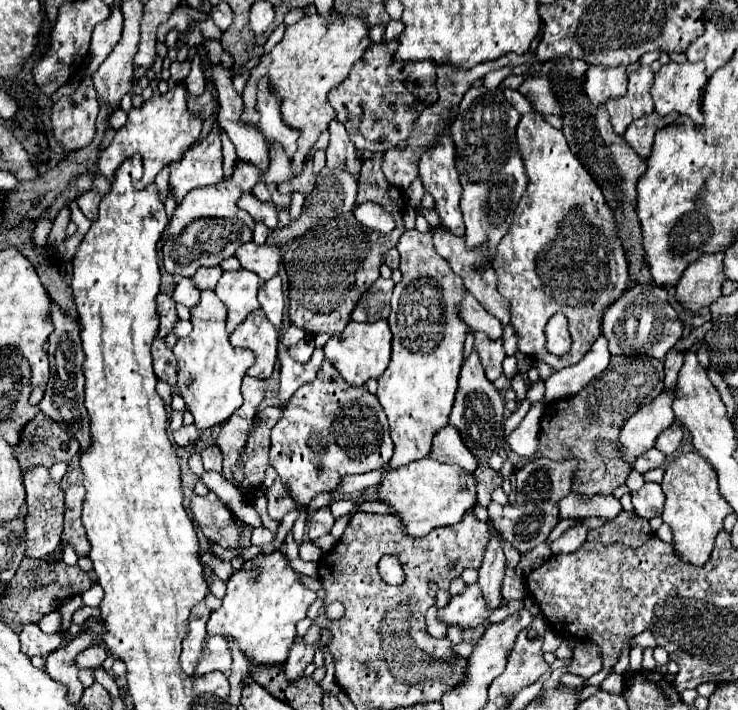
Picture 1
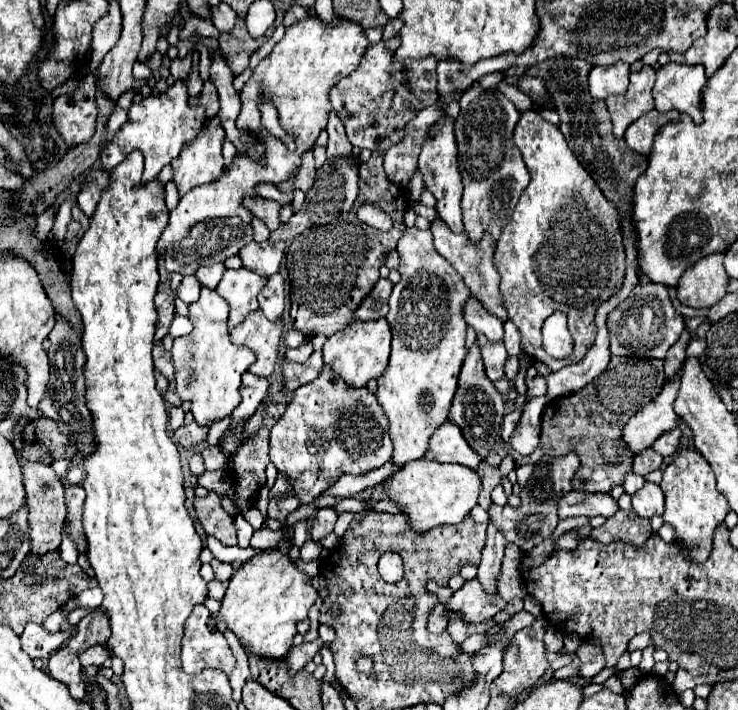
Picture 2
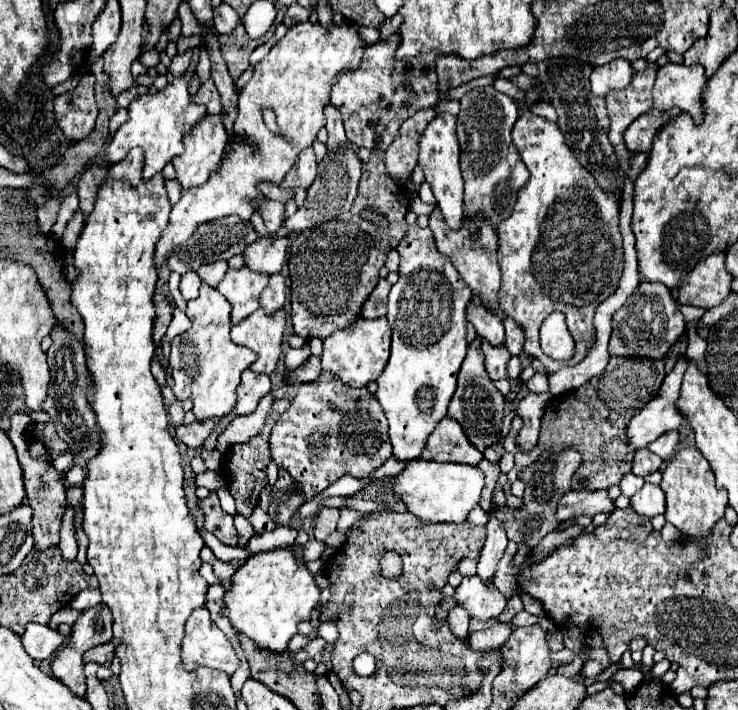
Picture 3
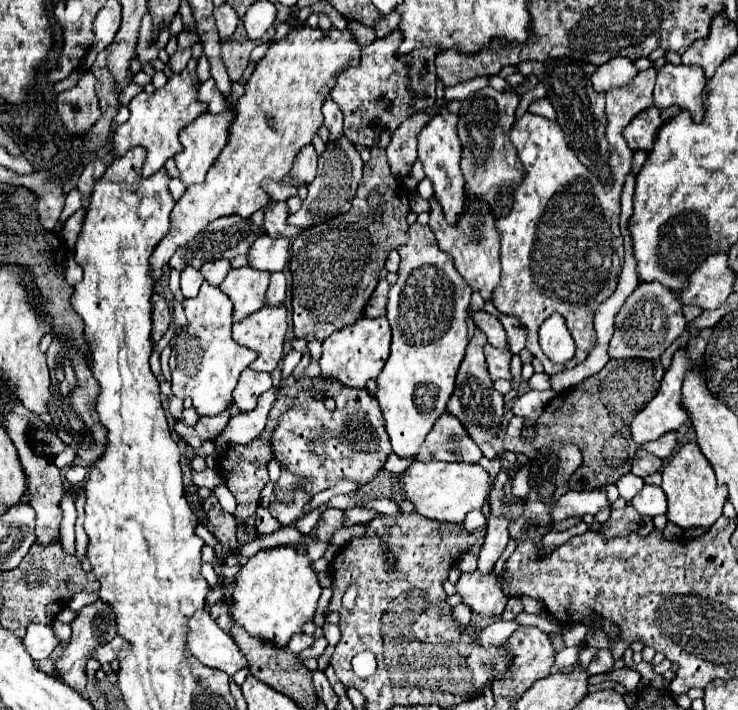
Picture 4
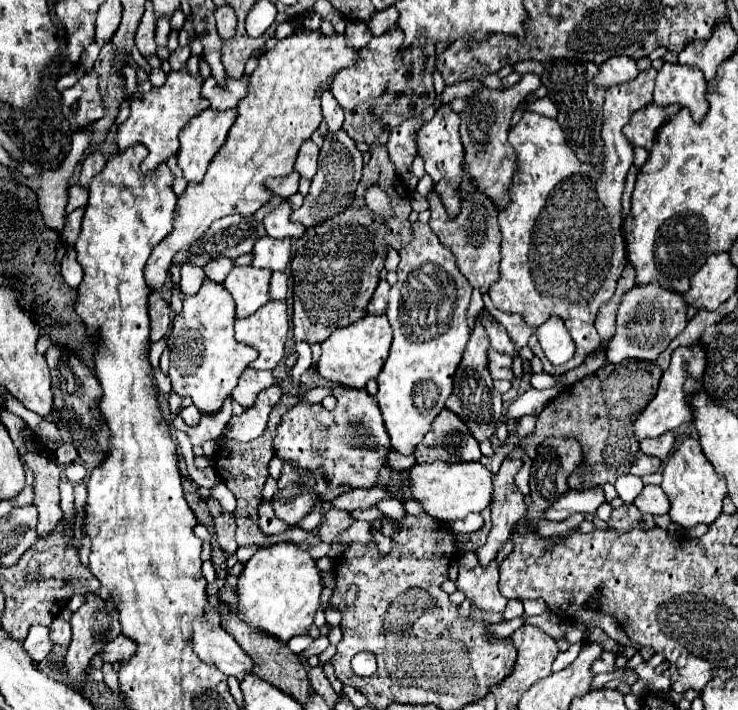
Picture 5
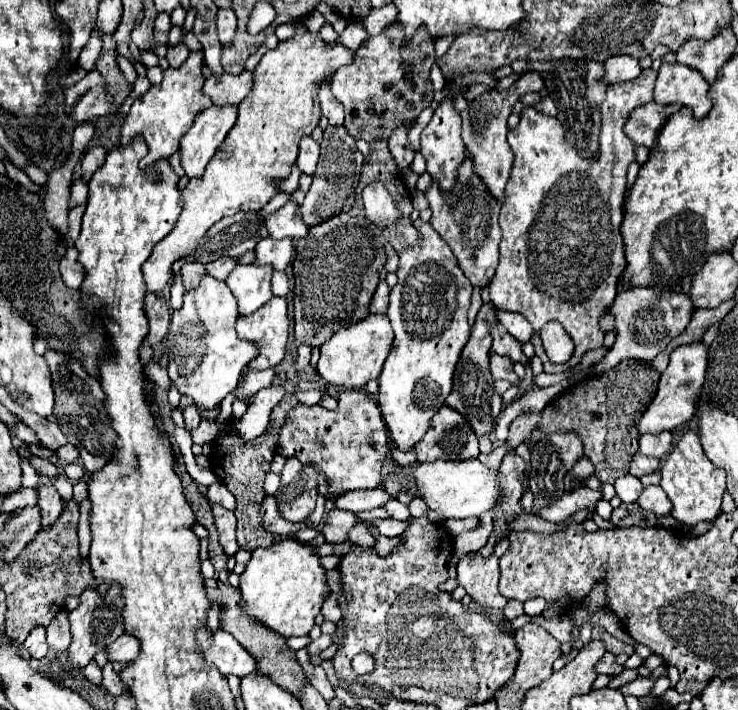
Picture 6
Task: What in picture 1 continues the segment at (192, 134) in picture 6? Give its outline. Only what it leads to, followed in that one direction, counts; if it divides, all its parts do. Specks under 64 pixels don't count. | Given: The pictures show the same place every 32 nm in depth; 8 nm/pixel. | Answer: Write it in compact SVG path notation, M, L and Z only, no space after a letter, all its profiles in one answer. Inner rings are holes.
M214 122L206 138L192 144L182 160L170 164L170 186L178 202L192 190L222 180L222 128Z

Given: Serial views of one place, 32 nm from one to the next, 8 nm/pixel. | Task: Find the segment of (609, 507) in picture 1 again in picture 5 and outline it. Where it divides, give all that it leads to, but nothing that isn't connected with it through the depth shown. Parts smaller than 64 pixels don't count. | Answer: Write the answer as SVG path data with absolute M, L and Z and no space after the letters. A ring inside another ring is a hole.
M590 488L590 490L568 490L556 504L552 504L544 516L548 520L566 520L574 512L596 512L596 508L604 502L602 488Z

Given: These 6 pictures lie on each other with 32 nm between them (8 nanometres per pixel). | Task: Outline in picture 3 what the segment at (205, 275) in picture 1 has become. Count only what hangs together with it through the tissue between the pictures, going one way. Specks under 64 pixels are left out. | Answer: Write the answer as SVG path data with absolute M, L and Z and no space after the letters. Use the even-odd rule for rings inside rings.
M218 260L218 262L212 262L212 264L204 264L198 268L198 274L202 278L202 282L206 282L208 286L218 286L224 278L228 270L228 262L226 260Z

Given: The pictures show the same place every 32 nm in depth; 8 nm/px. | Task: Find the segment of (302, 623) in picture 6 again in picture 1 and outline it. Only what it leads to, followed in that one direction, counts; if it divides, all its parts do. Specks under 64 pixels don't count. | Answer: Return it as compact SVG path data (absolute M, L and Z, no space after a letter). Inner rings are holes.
M274 550L272 554L258 554L242 564L238 572L226 582L226 596L218 612L210 614L208 634L232 636L248 662L256 664L284 664L288 650L296 638L296 622L306 618L308 608L316 600L316 592L302 584L302 574L290 568L286 554Z

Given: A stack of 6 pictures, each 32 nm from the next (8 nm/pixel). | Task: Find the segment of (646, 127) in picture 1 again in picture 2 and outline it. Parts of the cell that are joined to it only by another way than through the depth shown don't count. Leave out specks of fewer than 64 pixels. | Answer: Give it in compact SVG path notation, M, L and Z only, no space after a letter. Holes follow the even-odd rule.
M656 108L650 110L648 114L640 116L640 120L634 120L626 134L624 134L624 142L628 144L630 150L634 150L636 154L644 154L648 156L650 154L650 148L652 148L652 140L654 140L654 134L668 122L676 120L680 116L678 110L670 110L670 112L658 112Z

